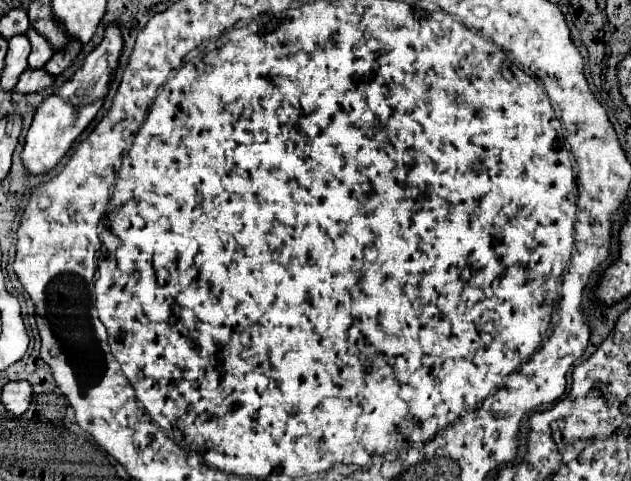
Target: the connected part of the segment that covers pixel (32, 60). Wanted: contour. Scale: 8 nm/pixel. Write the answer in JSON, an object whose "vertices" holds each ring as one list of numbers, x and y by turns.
{"vertices":[[29,28,29,32,25,34,31,42,31,54,29,54,29,68,43,68,49,58,53,56,53,52,49,52,49,44,45,44,45,40,41,40,41,36,37,36,37,32,33,32,33,28]]}

